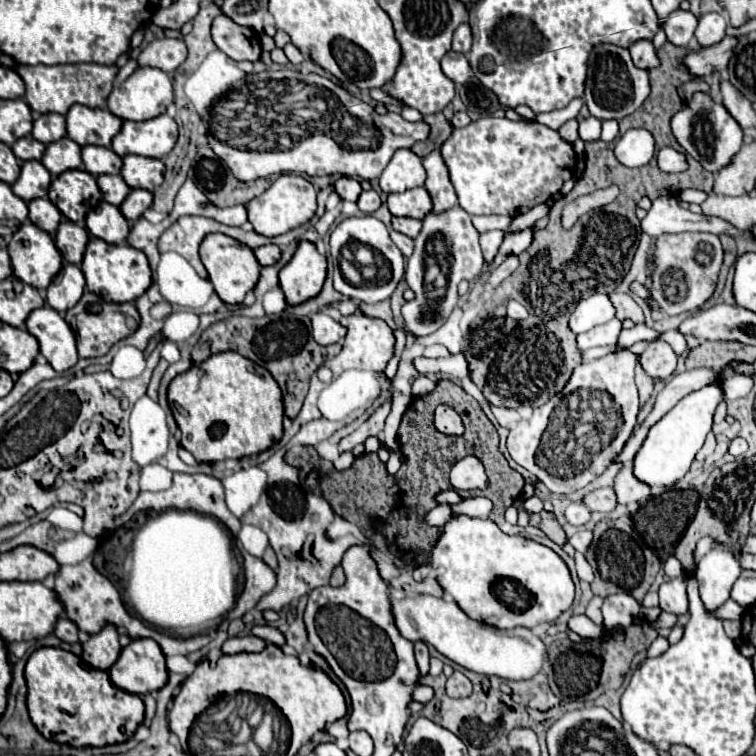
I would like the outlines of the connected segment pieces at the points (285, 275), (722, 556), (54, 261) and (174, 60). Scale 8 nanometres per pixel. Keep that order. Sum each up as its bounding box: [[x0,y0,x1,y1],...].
[[280,241,326,305],[694,549,740,611],[8,221,62,291],[138,37,186,73]]

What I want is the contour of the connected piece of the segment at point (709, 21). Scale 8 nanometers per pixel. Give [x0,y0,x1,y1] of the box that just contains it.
[696,13,726,45]

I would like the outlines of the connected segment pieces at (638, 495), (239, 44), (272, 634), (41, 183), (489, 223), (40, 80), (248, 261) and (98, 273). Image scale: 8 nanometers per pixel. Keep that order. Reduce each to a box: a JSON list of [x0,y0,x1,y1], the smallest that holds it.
[[614,465,650,514],[212,13,262,63],[252,625,284,647],[12,161,52,201],[472,215,510,233],[18,63,118,115],[200,233,280,305],[80,237,152,303]]

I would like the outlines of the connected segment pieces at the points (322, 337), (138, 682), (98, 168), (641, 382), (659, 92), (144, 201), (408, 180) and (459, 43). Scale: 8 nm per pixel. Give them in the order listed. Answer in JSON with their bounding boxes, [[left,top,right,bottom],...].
[[312,311,346,345],[108,639,168,695],[82,145,122,177],[636,361,652,405],[620,43,694,153],[120,189,152,221],[380,149,426,193],[452,23,472,53]]

